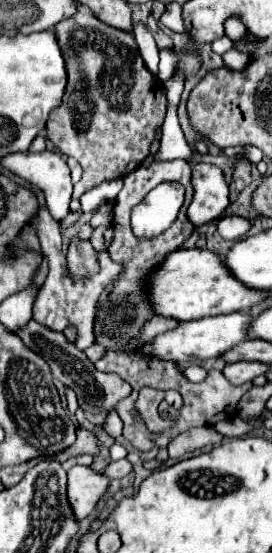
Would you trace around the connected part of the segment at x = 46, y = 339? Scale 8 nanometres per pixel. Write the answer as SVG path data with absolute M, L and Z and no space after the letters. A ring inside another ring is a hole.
M28 321L24 327L18 329L18 337L24 341L26 347L30 347L50 365L54 379L60 379L66 387L70 387L76 393L78 405L82 411L92 411L92 413L112 411L120 399L124 399L132 393L132 387L118 375L96 371L96 367L86 359L86 355L80 349L76 349L76 345L68 343L62 333L40 327L40 323L36 323L36 321Z

